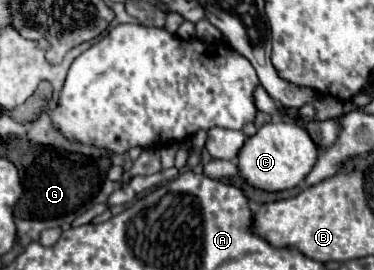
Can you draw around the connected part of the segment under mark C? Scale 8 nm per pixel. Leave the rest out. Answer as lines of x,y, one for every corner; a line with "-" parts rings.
278,120
264,124
262,128
258,128
254,136
246,140
246,144
238,154
238,168
248,184
260,190
278,192
296,188
314,168
316,160
318,160
318,146
310,138
308,130
296,122

